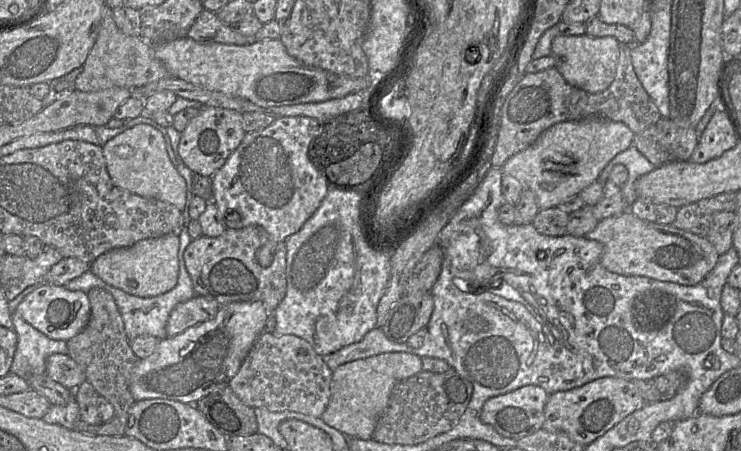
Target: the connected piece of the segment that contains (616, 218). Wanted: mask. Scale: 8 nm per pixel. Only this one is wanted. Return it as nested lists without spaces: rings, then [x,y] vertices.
[[[629,210],[607,217],[585,235],[603,244],[601,264],[610,272],[643,276],[685,286],[699,284],[715,267],[719,255],[706,237],[678,229],[672,224],[641,220]]]

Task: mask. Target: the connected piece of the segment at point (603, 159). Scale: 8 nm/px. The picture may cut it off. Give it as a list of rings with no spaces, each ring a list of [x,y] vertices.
[[[604,118],[563,121],[546,129],[531,146],[509,158],[502,169],[504,173],[516,178],[523,189],[535,193],[540,210],[557,207],[597,181],[605,166],[633,144],[634,136],[634,132],[625,124]]]

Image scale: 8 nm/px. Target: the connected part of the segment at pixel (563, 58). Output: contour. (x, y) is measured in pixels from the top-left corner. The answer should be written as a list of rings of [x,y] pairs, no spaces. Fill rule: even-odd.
[[[558,35],[552,41],[552,56],[555,68],[572,86],[590,93],[606,90],[615,79],[620,43],[612,36],[591,37],[588,35]]]

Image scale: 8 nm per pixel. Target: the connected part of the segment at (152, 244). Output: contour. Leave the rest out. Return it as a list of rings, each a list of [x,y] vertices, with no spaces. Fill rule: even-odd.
[[[163,235],[136,242],[125,248],[116,248],[98,256],[90,270],[107,284],[139,297],[152,297],[171,290],[179,275],[179,236]]]

